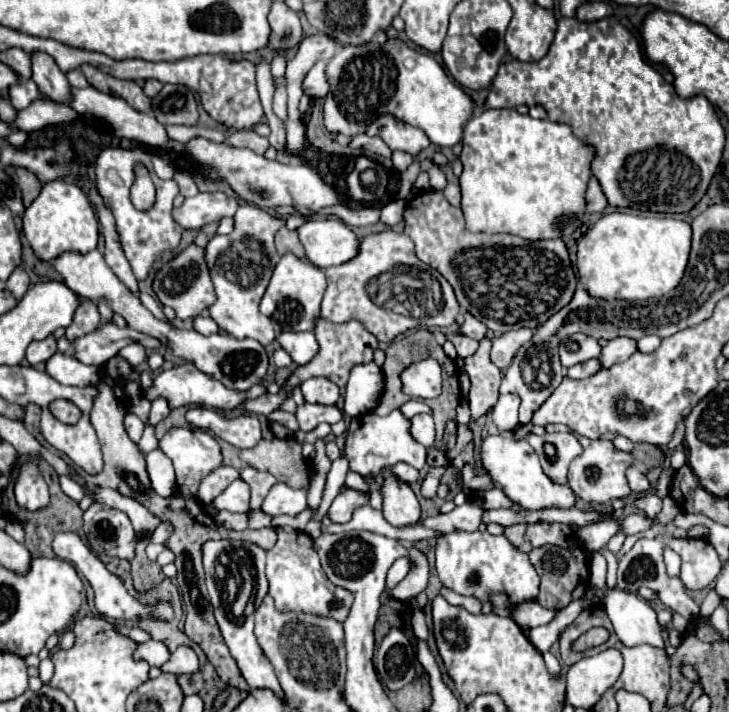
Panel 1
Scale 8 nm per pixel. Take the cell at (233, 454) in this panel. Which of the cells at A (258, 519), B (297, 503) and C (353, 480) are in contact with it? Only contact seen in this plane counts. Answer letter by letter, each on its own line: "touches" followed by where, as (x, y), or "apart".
A: apart
B: touches (291, 486)
C: apart

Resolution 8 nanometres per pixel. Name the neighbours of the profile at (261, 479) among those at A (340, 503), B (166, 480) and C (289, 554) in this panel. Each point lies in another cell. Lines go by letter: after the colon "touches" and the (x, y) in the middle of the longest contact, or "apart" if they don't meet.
A: apart
B: apart
C: apart

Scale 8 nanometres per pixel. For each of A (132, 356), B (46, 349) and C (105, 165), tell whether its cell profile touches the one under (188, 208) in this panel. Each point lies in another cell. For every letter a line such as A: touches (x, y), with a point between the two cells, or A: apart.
A: apart
B: apart
C: touches (176, 220)

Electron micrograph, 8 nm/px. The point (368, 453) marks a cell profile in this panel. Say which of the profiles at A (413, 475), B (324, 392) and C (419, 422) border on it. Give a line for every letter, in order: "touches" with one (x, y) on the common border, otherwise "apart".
A: touches (409, 465)
B: apart
C: touches (415, 438)

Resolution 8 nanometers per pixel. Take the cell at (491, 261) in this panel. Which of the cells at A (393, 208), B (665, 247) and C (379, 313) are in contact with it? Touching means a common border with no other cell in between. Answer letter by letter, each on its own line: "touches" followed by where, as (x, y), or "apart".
A: touches (403, 211)
B: touches (577, 273)
C: touches (414, 249)

